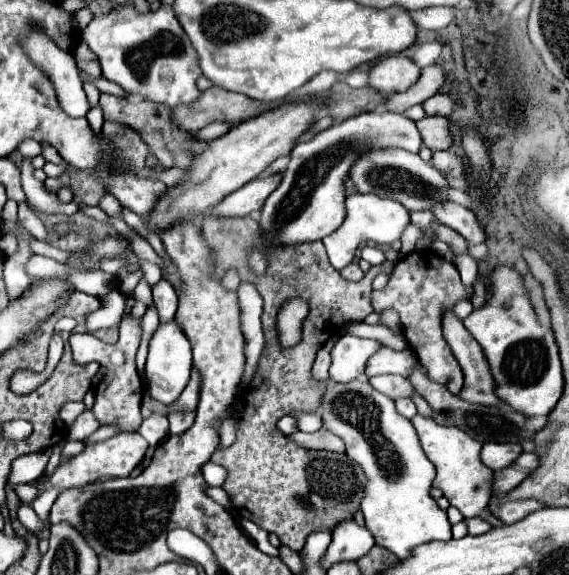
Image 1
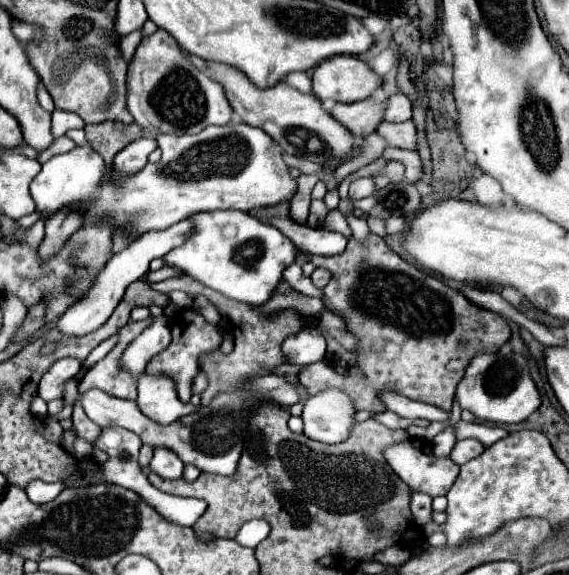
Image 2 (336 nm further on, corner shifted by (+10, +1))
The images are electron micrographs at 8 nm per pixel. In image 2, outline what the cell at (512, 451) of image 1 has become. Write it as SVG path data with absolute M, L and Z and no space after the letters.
M462 439L454 445L450 457L456 465L464 465L468 463L470 459L476 459L480 453L484 451L484 445L478 441L478 439Z

